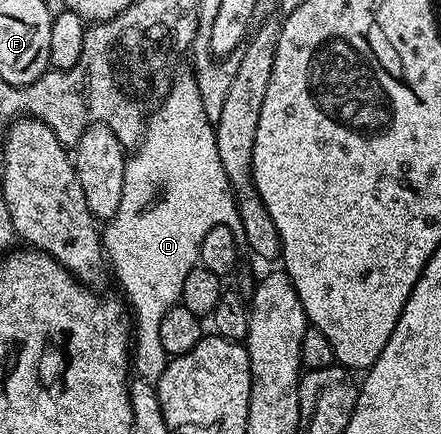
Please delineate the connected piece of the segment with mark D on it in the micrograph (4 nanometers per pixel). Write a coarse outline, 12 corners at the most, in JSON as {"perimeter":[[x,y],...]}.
{"perimeter":[[196,77],[171,82],[101,232],[157,384],[212,225],[242,230]]}

